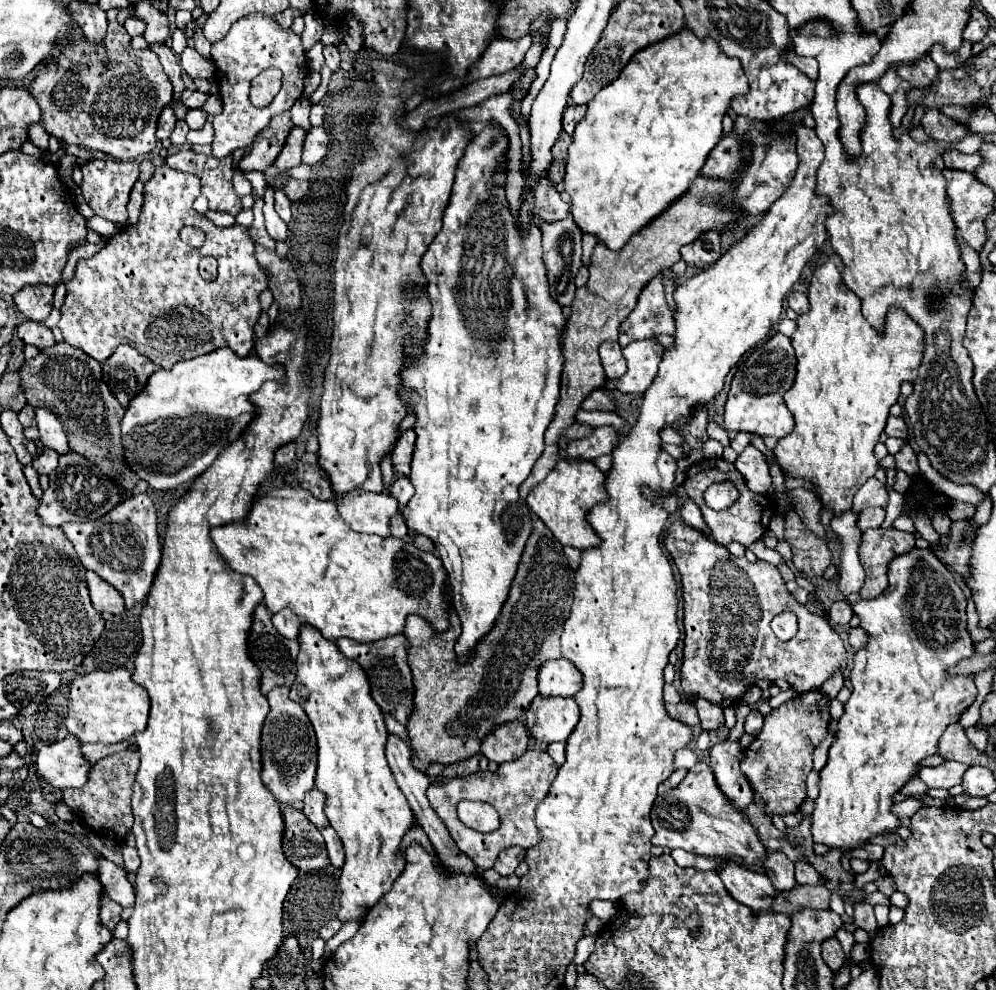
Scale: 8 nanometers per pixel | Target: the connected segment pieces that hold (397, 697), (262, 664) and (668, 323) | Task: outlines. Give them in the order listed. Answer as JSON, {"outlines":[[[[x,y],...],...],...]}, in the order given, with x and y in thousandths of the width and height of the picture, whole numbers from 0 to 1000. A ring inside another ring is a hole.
{"outlines":[[[[398,640],[396,644],[388,644],[384,648],[373,648],[371,653],[359,653],[357,648],[351,648],[349,644],[341,644],[337,651],[347,665],[357,667],[367,677],[371,693],[373,693],[373,705],[384,715],[384,719],[390,719],[402,731],[408,731],[412,717],[414,717],[416,691],[414,691],[414,679],[412,679],[410,669],[408,669],[410,651],[408,651],[406,640]]],[[[261,610],[255,618],[255,630],[253,630],[253,638],[249,644],[251,651],[251,661],[255,671],[261,675],[263,679],[263,701],[269,701],[273,695],[277,693],[293,693],[295,685],[297,685],[297,661],[299,661],[299,648],[297,646],[289,646],[283,644],[273,628],[271,628],[271,618],[267,616],[265,610]]],[[[675,273],[659,277],[643,295],[639,311],[622,329],[622,349],[635,343],[649,343],[657,337],[677,337],[677,323],[673,323],[673,311],[669,307],[667,281],[677,281]]]]}

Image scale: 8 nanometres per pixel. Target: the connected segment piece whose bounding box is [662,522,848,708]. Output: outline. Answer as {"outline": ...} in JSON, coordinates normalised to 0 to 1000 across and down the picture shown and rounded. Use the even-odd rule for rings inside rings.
{"outline":[[[675,527],[665,545],[669,556],[673,558],[683,584],[685,584],[685,602],[687,602],[687,665],[685,665],[685,699],[689,705],[709,705],[711,709],[723,715],[735,715],[745,707],[749,697],[757,693],[759,687],[781,687],[787,685],[793,689],[797,699],[807,701],[813,697],[823,697],[823,693],[839,679],[847,679],[851,675],[849,655],[831,630],[827,622],[819,622],[811,618],[809,612],[803,612],[797,602],[789,596],[789,590],[781,578],[771,568],[761,566],[753,570],[749,564],[737,564],[727,552],[721,552],[717,545],[711,545],[697,533],[687,527]],[[783,618],[797,618],[801,622],[801,638],[795,646],[783,648],[775,634],[773,626]]]}

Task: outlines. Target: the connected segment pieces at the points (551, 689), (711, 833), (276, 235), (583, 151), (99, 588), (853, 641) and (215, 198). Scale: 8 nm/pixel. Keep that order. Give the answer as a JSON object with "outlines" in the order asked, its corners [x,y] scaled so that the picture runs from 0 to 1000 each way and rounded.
{"outlines":[[[[568,665],[548,667],[540,677],[540,695],[544,703],[576,703],[584,695],[584,681]]],[[[701,770],[691,778],[687,788],[671,800],[675,804],[683,818],[655,818],[655,834],[657,834],[657,844],[655,853],[665,855],[665,857],[685,857],[695,863],[711,865],[711,867],[723,867],[721,871],[721,881],[727,879],[735,869],[733,865],[741,865],[747,871],[767,871],[767,877],[771,879],[771,887],[775,889],[779,901],[795,899],[799,895],[797,889],[797,871],[777,871],[771,869],[769,859],[753,832],[753,828],[747,824],[743,816],[739,816],[727,800],[721,796],[719,786],[715,782],[715,776],[707,770]]],[[[272,188],[266,189],[264,217],[266,221],[266,228],[269,236],[275,242],[287,242],[287,226],[275,211],[275,190]]],[[[693,30],[669,42],[659,42],[637,55],[629,71],[606,87],[590,105],[588,119],[576,131],[566,188],[574,200],[572,216],[586,236],[594,236],[612,253],[624,253],[635,236],[643,234],[657,220],[687,198],[693,184],[703,176],[709,158],[725,137],[725,119],[733,101],[751,91],[745,65],[721,51],[719,42],[705,42]]],[[[86,578],[86,590],[88,590],[88,596],[90,596],[92,612],[98,618],[110,618],[110,620],[124,618],[122,602],[108,588],[102,588],[102,584],[98,584],[98,580]]],[[[863,632],[851,634],[851,651],[855,653],[857,659],[865,657],[865,653],[869,653],[869,638]]],[[[181,152],[171,156],[167,164],[185,174],[193,174],[203,182],[203,198],[209,200],[211,212],[223,212],[237,218],[243,212],[239,196],[233,192],[233,160],[215,160],[197,156],[193,152]]]]}

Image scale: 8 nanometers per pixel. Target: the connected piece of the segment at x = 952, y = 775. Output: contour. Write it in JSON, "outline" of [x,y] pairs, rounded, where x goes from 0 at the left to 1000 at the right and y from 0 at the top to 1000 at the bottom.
{"outline":[[[950,768],[944,774],[938,776],[926,776],[924,778],[924,788],[930,790],[932,796],[956,796],[966,792],[966,784],[972,778],[970,772],[966,770],[958,770],[958,768]]]}

